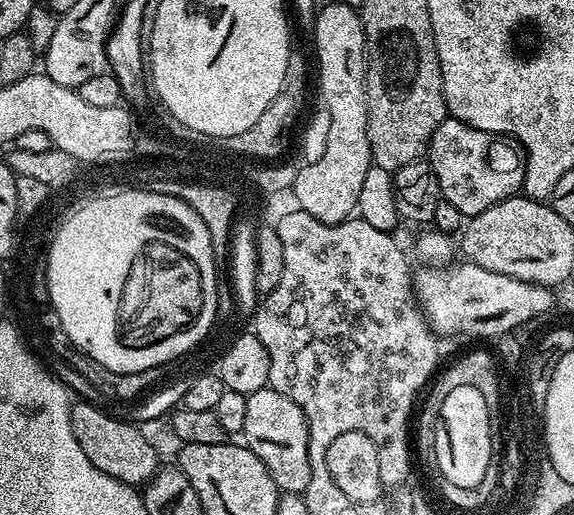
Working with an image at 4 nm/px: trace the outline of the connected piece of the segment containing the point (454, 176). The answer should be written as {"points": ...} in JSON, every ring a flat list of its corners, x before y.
{"points":[[446,117,435,128,427,161,437,178,440,197,455,204,463,216,487,212,495,204,514,197,525,180,525,156,516,141,499,134,471,128,458,118]]}

